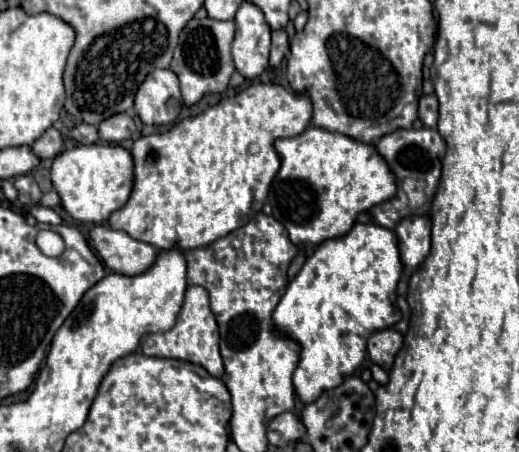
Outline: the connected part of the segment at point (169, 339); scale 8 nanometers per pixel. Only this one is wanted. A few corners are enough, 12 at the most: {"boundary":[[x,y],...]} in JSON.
{"boundary":[[187,287],[177,323],[141,339],[149,357],[223,375],[219,331],[203,287]]}

